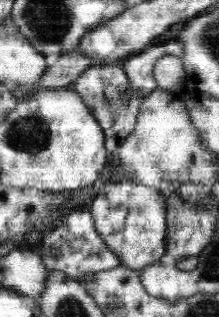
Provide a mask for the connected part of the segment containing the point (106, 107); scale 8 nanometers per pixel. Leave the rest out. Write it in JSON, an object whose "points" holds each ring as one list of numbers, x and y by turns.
{"points":[[120,62,118,64,94,63,82,72,71,87,92,110,94,118,101,123,102,130,105,130,106,150,110,153,117,151,122,141,135,129,143,102,143,97,132,90,123,65]]}

